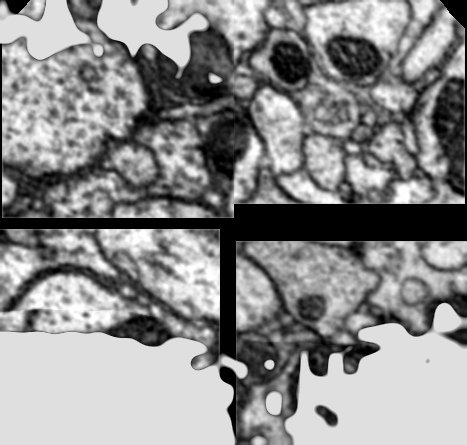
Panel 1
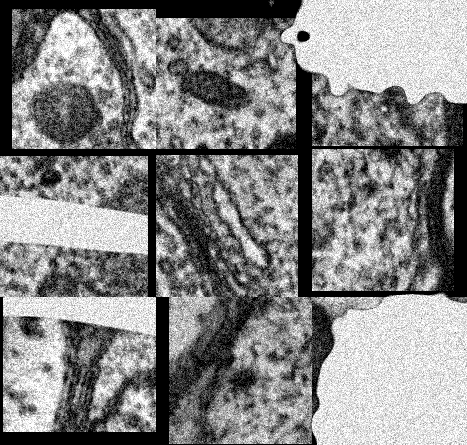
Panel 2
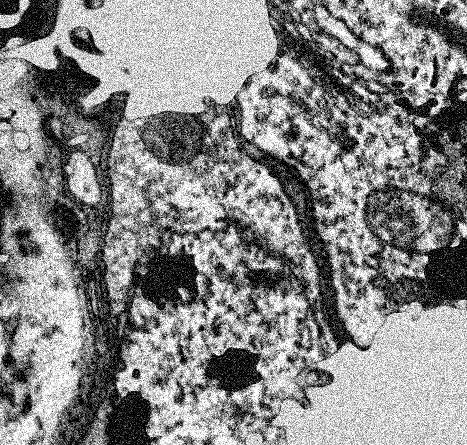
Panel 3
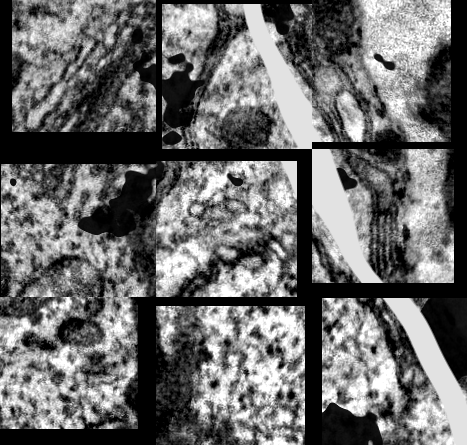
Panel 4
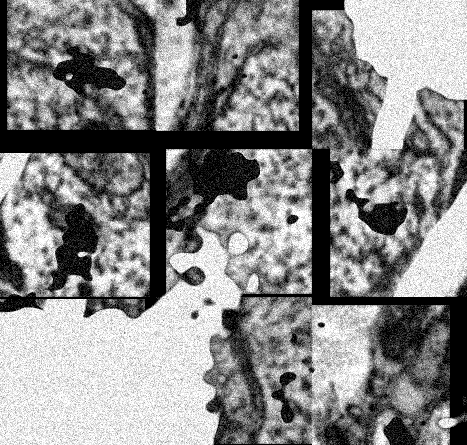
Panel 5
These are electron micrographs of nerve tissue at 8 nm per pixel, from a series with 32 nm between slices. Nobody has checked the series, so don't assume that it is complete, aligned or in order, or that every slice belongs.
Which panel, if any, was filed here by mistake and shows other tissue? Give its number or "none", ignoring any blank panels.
1

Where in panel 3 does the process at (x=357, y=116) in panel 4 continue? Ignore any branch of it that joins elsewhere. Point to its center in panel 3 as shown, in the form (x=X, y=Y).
(x=80, y=175)

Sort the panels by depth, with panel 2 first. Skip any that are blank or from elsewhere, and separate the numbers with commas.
2, 3, 5, 4

